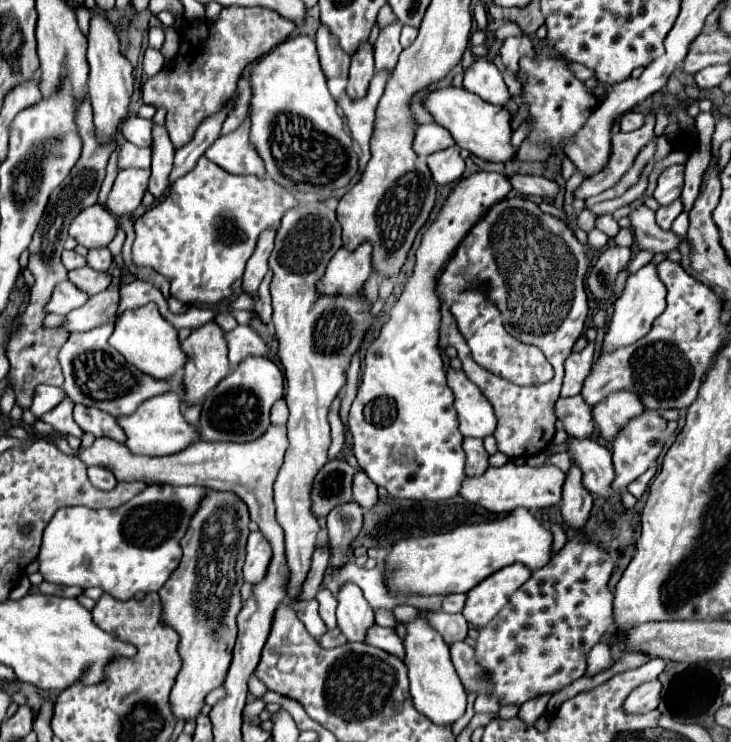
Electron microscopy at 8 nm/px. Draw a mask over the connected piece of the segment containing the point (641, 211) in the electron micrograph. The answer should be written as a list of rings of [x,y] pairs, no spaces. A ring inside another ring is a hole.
[[[638,206],[628,214],[630,222],[632,222],[632,232],[634,232],[634,240],[638,250],[646,250],[652,254],[658,252],[668,252],[668,250],[678,250],[678,244],[682,238],[678,238],[672,232],[660,230],[660,226],[656,226],[654,222],[654,212],[648,206]]]

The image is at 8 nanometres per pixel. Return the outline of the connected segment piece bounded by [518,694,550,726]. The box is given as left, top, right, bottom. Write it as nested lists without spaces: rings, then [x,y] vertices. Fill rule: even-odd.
[[[542,694],[542,696],[538,696],[538,698],[528,700],[524,706],[520,706],[518,718],[522,718],[524,722],[530,722],[530,726],[534,726],[534,722],[536,722],[540,716],[544,716],[546,706],[548,706],[548,700],[550,700],[548,694]]]

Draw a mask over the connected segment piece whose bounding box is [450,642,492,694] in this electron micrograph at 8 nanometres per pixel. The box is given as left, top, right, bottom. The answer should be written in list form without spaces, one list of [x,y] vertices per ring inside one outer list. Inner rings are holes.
[[[454,642],[450,646],[450,654],[452,654],[452,664],[464,684],[466,690],[478,692],[478,694],[488,694],[488,686],[492,682],[488,682],[488,674],[484,674],[484,670],[478,666],[476,658],[474,658],[474,648],[468,646],[466,642]]]

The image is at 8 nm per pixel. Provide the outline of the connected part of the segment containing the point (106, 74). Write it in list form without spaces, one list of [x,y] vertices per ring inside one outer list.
[[[94,12],[90,18],[90,32],[88,32],[88,64],[90,64],[90,78],[88,78],[88,94],[94,108],[94,126],[98,140],[110,140],[116,134],[118,124],[128,114],[130,96],[134,92],[134,76],[132,64],[120,50],[120,36],[116,26],[106,18],[102,12]]]

